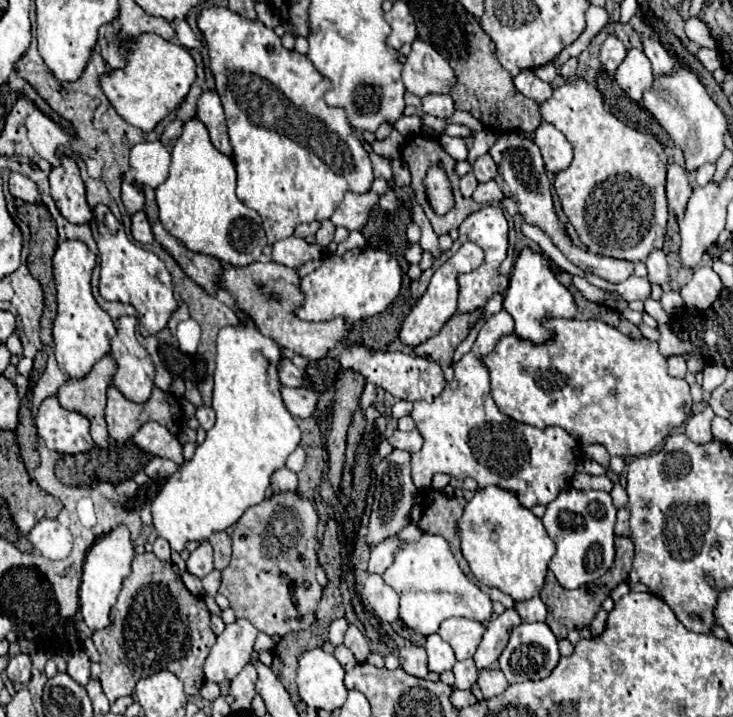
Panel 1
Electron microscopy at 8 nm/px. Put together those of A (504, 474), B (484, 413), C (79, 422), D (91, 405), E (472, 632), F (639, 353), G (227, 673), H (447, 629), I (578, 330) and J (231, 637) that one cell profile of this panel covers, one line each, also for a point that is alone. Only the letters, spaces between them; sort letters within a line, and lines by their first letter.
A B
C
D
E H
F I
G J

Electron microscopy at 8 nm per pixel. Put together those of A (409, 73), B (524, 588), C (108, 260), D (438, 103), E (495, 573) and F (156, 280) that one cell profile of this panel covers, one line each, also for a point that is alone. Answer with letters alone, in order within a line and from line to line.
A
B E
C F
D

